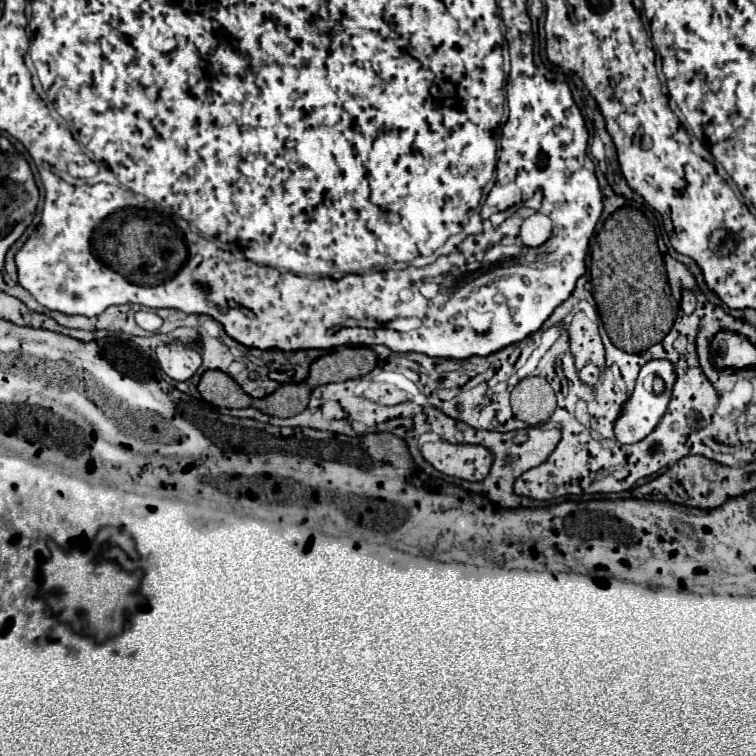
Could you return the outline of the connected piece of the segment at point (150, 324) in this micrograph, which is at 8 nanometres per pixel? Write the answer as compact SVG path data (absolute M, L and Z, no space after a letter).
M137 311L135 321L137 321L139 327L143 327L145 331L151 331L151 333L155 333L163 323L163 319L153 311Z

